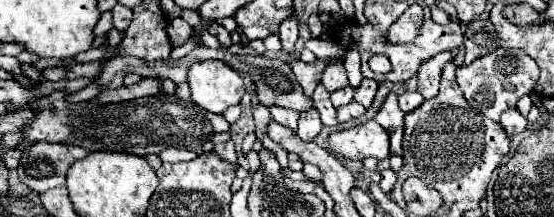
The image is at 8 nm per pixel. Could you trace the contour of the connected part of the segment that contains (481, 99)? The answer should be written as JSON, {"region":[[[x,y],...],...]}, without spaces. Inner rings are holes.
{"region":[[[496,48],[492,54],[488,56],[482,56],[478,58],[476,62],[472,62],[470,66],[460,66],[458,72],[456,72],[456,82],[458,86],[462,88],[464,92],[464,98],[468,100],[468,104],[482,112],[484,116],[488,116],[490,120],[500,120],[500,114],[508,108],[514,108],[516,102],[524,96],[524,94],[530,94],[536,86],[536,80],[538,80],[538,64],[524,52],[524,50],[504,50],[504,48]]]}

